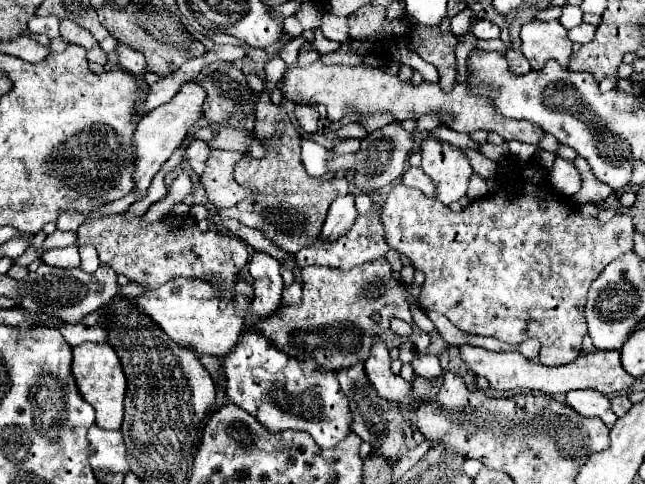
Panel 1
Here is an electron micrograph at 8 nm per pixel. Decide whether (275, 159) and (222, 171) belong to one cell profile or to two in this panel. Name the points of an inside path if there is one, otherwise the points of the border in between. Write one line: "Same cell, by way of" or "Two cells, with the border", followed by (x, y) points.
Two cells, with the border (217, 211), (240, 205), (240, 202), (247, 200), (253, 194), (253, 190), (249, 186), (236, 182), (233, 175), (236, 164), (247, 159), (248, 156)

